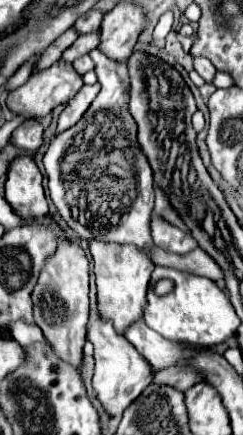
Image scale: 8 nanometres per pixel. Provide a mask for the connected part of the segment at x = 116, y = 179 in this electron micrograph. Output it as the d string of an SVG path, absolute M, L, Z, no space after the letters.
M94 48L90 52L90 58L96 64L96 74L102 90L90 104L90 110L82 116L82 120L76 122L74 128L68 128L60 134L56 134L44 154L44 168L48 174L48 190L50 198L62 216L62 220L84 240L102 240L102 242L118 242L118 244L136 244L138 248L144 248L152 254L152 262L156 266L168 266L182 272L190 272L196 276L210 278L214 282L224 280L222 268L206 254L204 250L194 250L194 254L166 254L166 250L158 250L150 238L150 214L154 208L154 190L152 190L152 168L148 164L146 154L140 148L138 142L138 124L132 118L128 110L130 100L130 74L128 74L128 62L118 62L108 58L104 52Z

